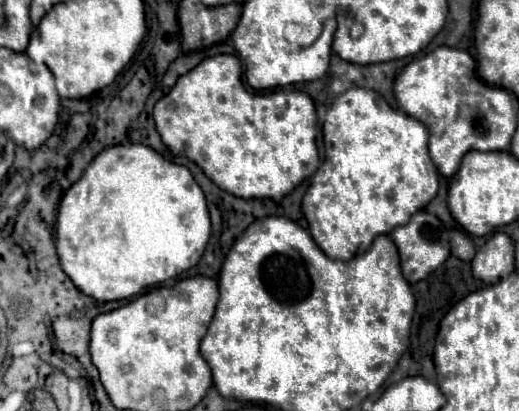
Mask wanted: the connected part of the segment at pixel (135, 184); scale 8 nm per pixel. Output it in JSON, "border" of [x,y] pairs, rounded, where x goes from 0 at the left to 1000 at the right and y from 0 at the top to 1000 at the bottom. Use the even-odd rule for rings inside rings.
{"border":[[[249,348],[222,353],[222,358],[206,358],[198,363],[160,416],[156,436],[148,445],[141,445],[141,455],[133,455],[133,465],[121,474],[118,499],[114,499],[114,523],[110,523],[110,620],[118,635],[121,659],[133,669],[133,679],[168,718],[175,718],[179,727],[187,727],[191,737],[198,732],[218,732],[218,727],[245,727],[264,718],[272,703],[279,703],[283,693],[299,693],[299,689],[314,689],[353,659],[360,659],[364,650],[380,645],[380,635],[387,630],[395,596],[403,586],[403,567],[407,567],[407,543],[403,543],[403,513],[399,513],[399,494],[395,494],[395,474],[387,465],[387,455],[376,445],[368,416],[353,401],[329,397],[322,387],[314,387],[299,363],[283,358],[277,350]]]}

